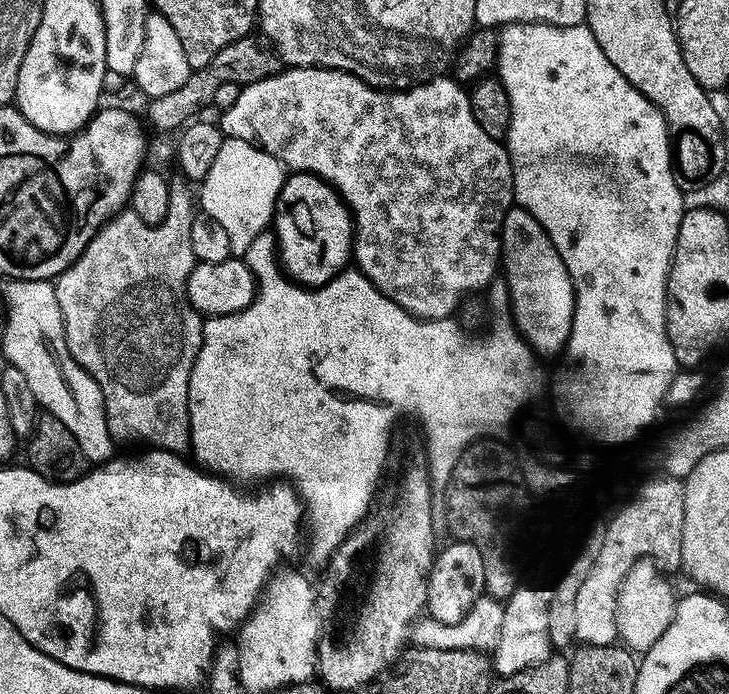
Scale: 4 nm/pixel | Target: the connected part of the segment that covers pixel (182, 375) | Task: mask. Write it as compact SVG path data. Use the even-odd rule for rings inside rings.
M179 186L173 187L172 197L170 198L170 214L166 214L166 222L161 224L147 224L142 222L142 218L138 218L138 214L134 214L130 210L125 210L116 216L109 224L105 224L103 228L100 229L99 234L92 239L90 246L78 258L78 262L74 262L74 266L70 266L70 270L66 270L60 275L60 279L55 281L56 293L58 294L58 306L62 306L62 318L64 319L64 329L66 330L66 342L70 346L70 354L78 362L78 366L82 366L82 370L86 370L94 378L94 382L98 382L98 386L102 390L104 395L104 405L106 406L106 414L108 415L108 425L110 426L110 434L112 435L113 441L119 442L120 440L124 444L144 444L140 446L147 446L152 450L159 450L161 452L174 452L177 454L184 454L191 449L192 446L192 431L190 430L190 378L194 374L194 366L198 362L198 354L202 350L202 342L204 341L204 325L206 323L205 317L201 316L197 312L195 306L188 301L188 279L193 270L195 270L198 263L196 255L194 254L194 246L190 242L190 230L192 229L192 224L198 218L197 209L194 207L194 196L187 192L184 188L179 188Z

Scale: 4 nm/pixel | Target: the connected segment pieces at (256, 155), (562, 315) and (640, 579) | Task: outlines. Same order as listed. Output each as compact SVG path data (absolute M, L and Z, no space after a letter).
M225 139L221 153L198 192L198 204L207 219L218 222L230 234L233 257L243 258L258 234L269 231L276 219L276 203L284 189L286 169L256 144Z
M514 206L506 214L502 241L502 272L508 293L512 296L511 311L523 337L541 357L556 356L568 347L572 319L576 313L576 287L572 284L562 254L554 246L550 234L542 230L538 218Z
M652 562L638 564L624 584L622 601L618 606L618 632L624 635L623 643L633 653L648 654L658 642L669 635L667 632L676 624L676 611L680 609L680 600L672 589L672 584L659 572Z

